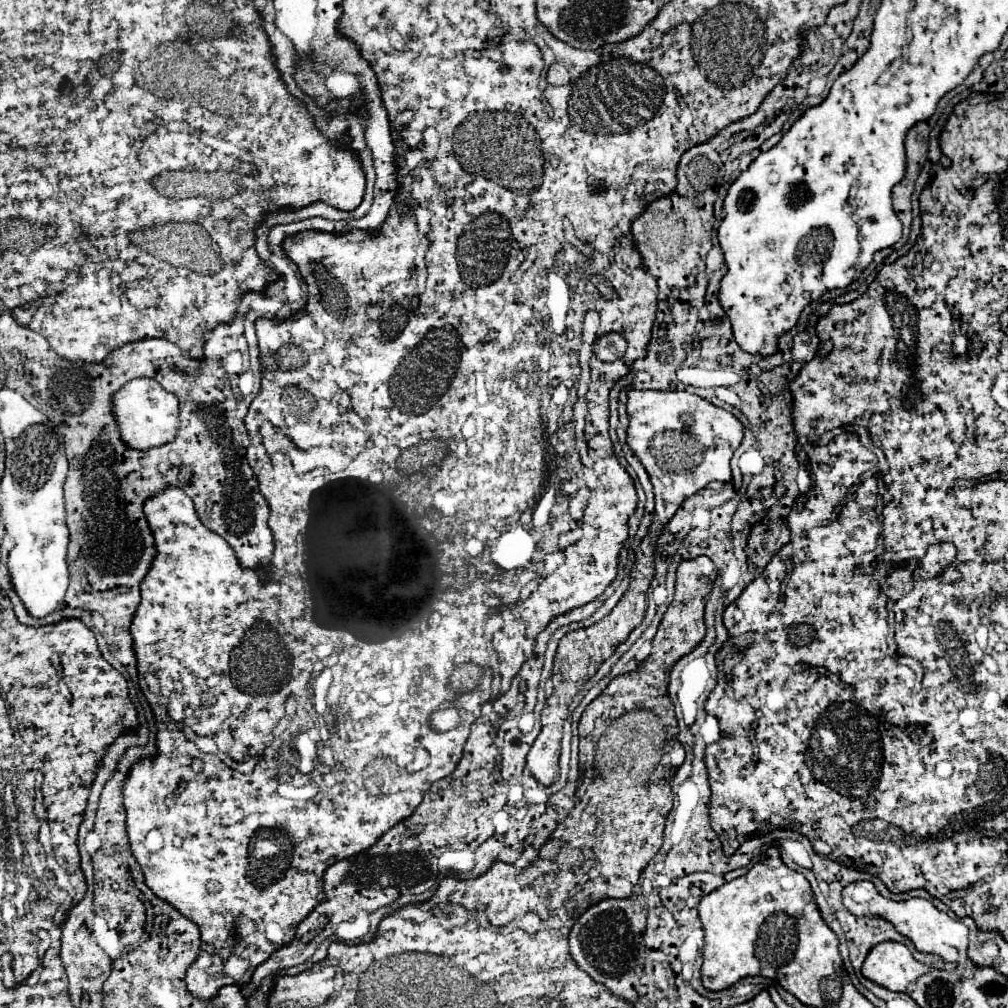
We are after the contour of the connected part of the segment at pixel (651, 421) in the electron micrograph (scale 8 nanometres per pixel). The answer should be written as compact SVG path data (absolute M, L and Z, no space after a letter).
M628 392L628 446L648 470L650 480L684 480L684 500L706 488L708 482L730 482L730 458L744 436L742 422L690 392Z

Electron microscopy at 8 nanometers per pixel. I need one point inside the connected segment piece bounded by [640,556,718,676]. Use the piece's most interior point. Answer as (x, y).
(682, 628)

